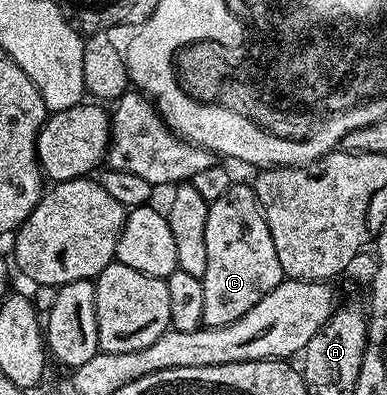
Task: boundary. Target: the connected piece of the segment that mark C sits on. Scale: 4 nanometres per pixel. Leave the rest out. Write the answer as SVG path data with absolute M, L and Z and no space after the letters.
M231 184L220 199L210 202L204 243L208 268L201 277L204 287L203 326L219 329L240 319L284 280L280 258L272 244L272 231L268 231L253 184Z

